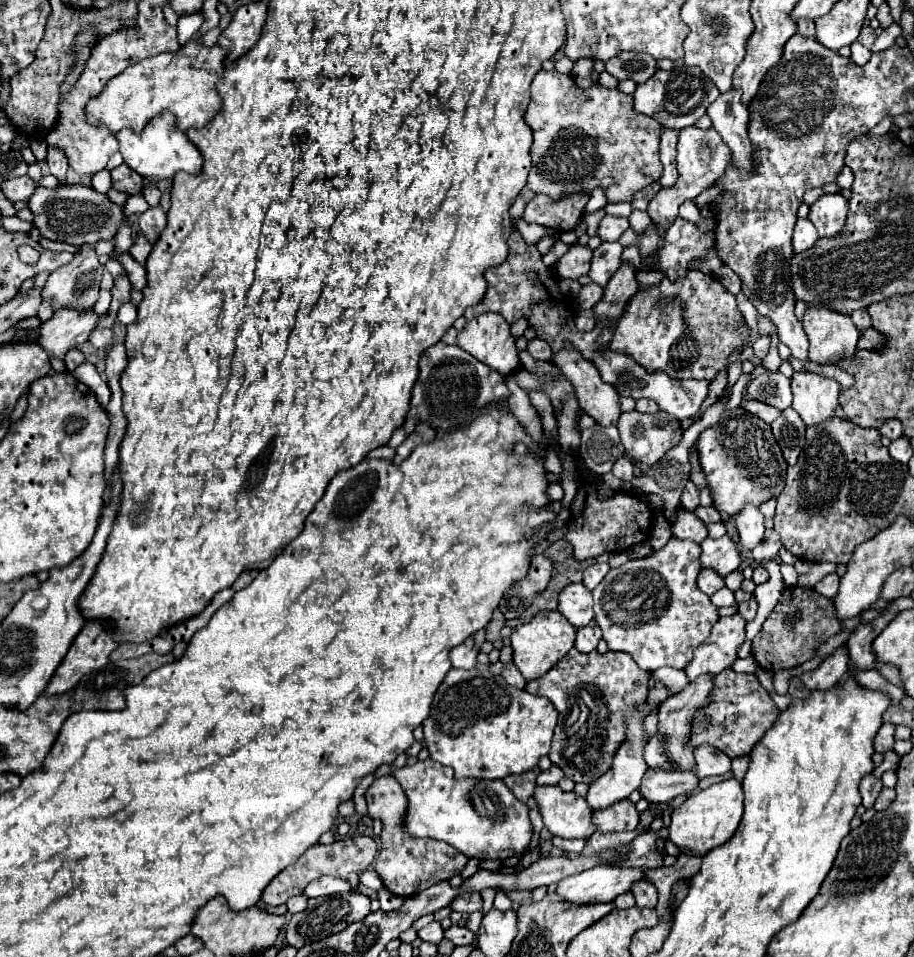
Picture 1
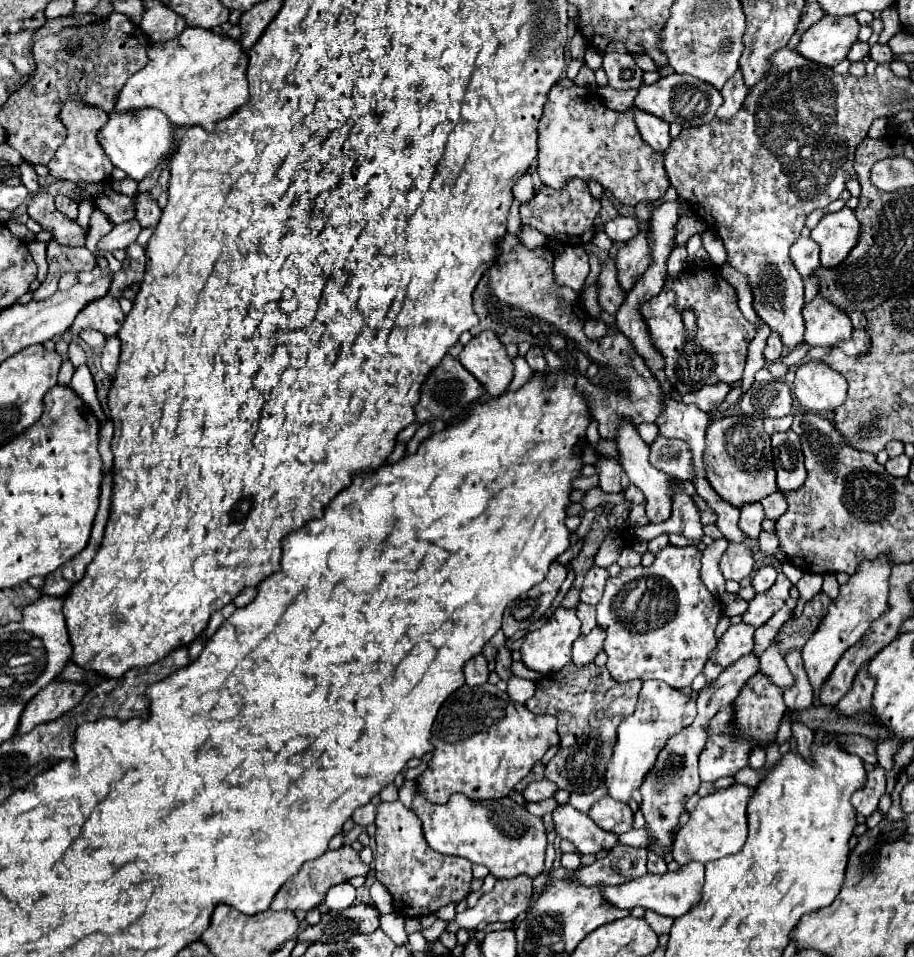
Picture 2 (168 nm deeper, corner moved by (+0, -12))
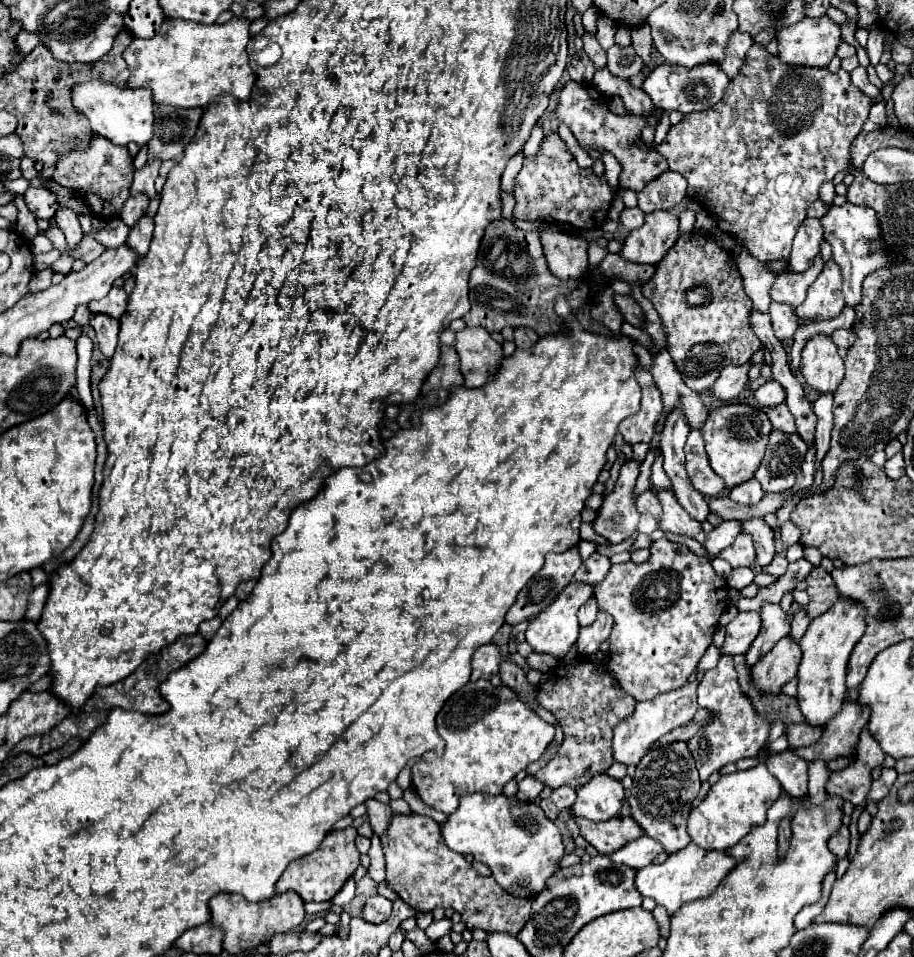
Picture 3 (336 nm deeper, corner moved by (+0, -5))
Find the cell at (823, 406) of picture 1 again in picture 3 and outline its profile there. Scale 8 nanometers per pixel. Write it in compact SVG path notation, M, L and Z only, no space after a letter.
M816 334L802 348L800 374L820 394L834 392L844 378L844 362L830 336Z

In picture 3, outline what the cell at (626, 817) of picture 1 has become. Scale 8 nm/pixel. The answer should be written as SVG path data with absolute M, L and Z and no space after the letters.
M598 774L590 784L576 788L576 794L578 798L572 804L572 816L602 822L614 818L622 808L624 788L620 780L614 780L608 774Z

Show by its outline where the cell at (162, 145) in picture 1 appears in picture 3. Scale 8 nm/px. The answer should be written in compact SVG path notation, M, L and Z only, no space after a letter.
M88 80L82 84L74 84L72 104L90 120L92 132L110 140L112 144L136 142L140 146L146 146L154 134L154 102L150 88L120 88L104 80Z

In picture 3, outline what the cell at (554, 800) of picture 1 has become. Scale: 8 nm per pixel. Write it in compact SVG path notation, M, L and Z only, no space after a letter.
M614 816L614 820L606 820L606 822L576 818L576 822L586 842L592 844L600 854L612 854L620 846L626 846L630 840L644 836L642 828L632 816Z

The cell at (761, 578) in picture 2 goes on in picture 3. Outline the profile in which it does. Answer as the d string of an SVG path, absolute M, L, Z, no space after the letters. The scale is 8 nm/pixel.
M778 554L778 556L772 560L772 564L770 564L768 568L762 568L762 570L764 570L764 572L768 572L768 574L776 574L776 576L782 576L782 574L786 572L786 568L788 568L788 560L786 560L786 556Z

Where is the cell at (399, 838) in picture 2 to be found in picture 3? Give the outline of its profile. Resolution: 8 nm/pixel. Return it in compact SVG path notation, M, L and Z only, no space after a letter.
M394 814L388 830L380 836L380 842L382 842L382 850L384 850L384 858L386 858L388 886L416 912L430 912L434 908L452 908L462 916L468 930L480 928L490 934L506 932L512 936L518 936L518 932L524 928L526 920L530 920L530 900L514 898L514 896L506 894L492 876L488 876L488 878L480 876L462 854L446 848L446 842L442 840L442 834L440 834L440 824L434 822L432 818L420 816L420 814L410 814L410 816Z

